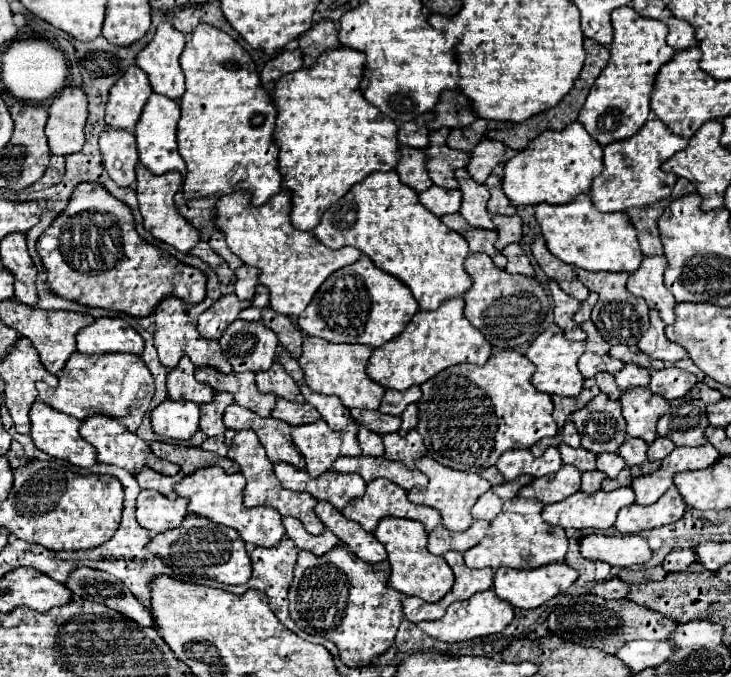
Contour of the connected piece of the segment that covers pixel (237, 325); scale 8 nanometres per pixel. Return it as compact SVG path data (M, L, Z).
M239 318L229 324L219 344L235 372L259 372L271 368L279 340L261 320L247 322Z

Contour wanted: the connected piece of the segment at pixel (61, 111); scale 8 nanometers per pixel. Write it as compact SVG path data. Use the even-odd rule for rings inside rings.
M65 86L49 106L49 120L45 134L51 154L69 156L85 144L85 120L87 120L87 96L81 88Z

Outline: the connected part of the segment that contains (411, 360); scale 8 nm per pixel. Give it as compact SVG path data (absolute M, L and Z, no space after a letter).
M449 298L445 304L441 304L441 308L433 312L427 310L417 312L397 338L373 350L367 364L369 378L379 382L385 388L405 390L413 384L427 382L441 370L455 364L469 362L469 364L483 366L491 356L491 344L465 318L463 308L465 308L463 298Z

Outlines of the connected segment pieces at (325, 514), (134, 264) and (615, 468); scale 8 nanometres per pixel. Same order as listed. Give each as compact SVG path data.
M321 500L315 506L315 512L319 520L329 528L343 544L347 544L361 560L375 564L387 560L387 550L385 546L367 530L361 528L361 524L347 520L337 508L333 508L329 502Z
M87 182L75 188L67 208L41 234L41 240L37 240L37 252L47 270L47 282L53 294L89 308L105 308L131 316L149 316L155 306L167 296L177 296L187 304L197 304L205 298L207 276L199 268L187 266L169 252L141 240L135 230L135 220L129 212L129 206L121 204L121 200L111 196L105 188L101 188L101 184Z
M599 454L596 459L596 468L599 472L605 472L609 478L615 478L623 468L625 468L625 460L619 454Z

